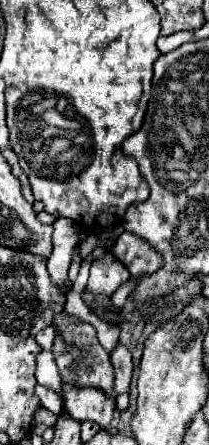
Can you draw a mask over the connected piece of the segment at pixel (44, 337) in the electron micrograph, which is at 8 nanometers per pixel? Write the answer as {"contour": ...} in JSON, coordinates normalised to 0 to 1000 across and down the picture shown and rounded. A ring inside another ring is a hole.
{"contour":[[[225,735],[225,739],[206,739],[206,744],[177,753],[177,771],[187,771],[215,789],[244,789],[254,766],[263,766],[263,753],[282,753],[282,748],[263,744],[263,735]],[[225,739],[244,739],[244,744],[225,744]]]}

